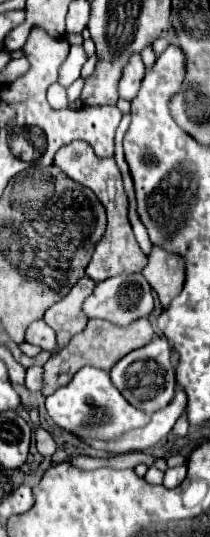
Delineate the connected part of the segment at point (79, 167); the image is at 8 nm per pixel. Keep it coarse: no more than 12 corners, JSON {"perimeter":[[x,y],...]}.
{"perimeter":[[66,144],[54,164],[90,188],[108,214],[86,276],[140,272],[146,254],[128,220],[116,160]]}

